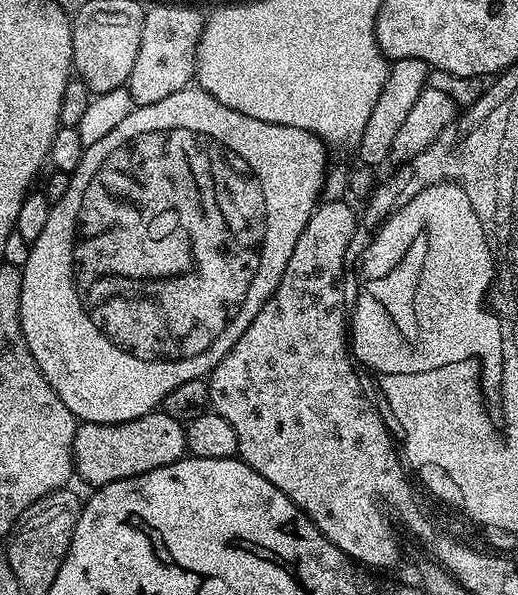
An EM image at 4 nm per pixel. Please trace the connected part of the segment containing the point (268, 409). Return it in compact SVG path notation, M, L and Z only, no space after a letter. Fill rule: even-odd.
M345 199L325 201L313 210L307 227L303 227L295 243L295 251L291 251L291 259L279 287L267 299L259 315L255 315L247 331L243 331L243 335L239 335L237 342L229 348L225 358L208 374L207 401L212 412L223 415L223 419L235 427L240 460L263 475L263 479L279 487L283 495L287 495L312 519L323 536L335 543L335 547L344 549L345 554L358 565L377 570L395 564L401 557L401 545L377 502L377 496L385 486L387 496L397 497L405 485L401 482L403 467L395 467L399 460L395 449L387 449L391 440L389 431L384 426L361 429L361 425L357 425L357 399L362 393L352 371L347 328L350 312L346 309L345 294L337 286L341 271L347 266L342 250L351 249L345 241L341 241L341 229L345 229L345 233L350 233L351 229L355 234L359 229L358 214L353 214L347 202ZM383 459L395 469L389 475L377 471L379 465L375 463Z

